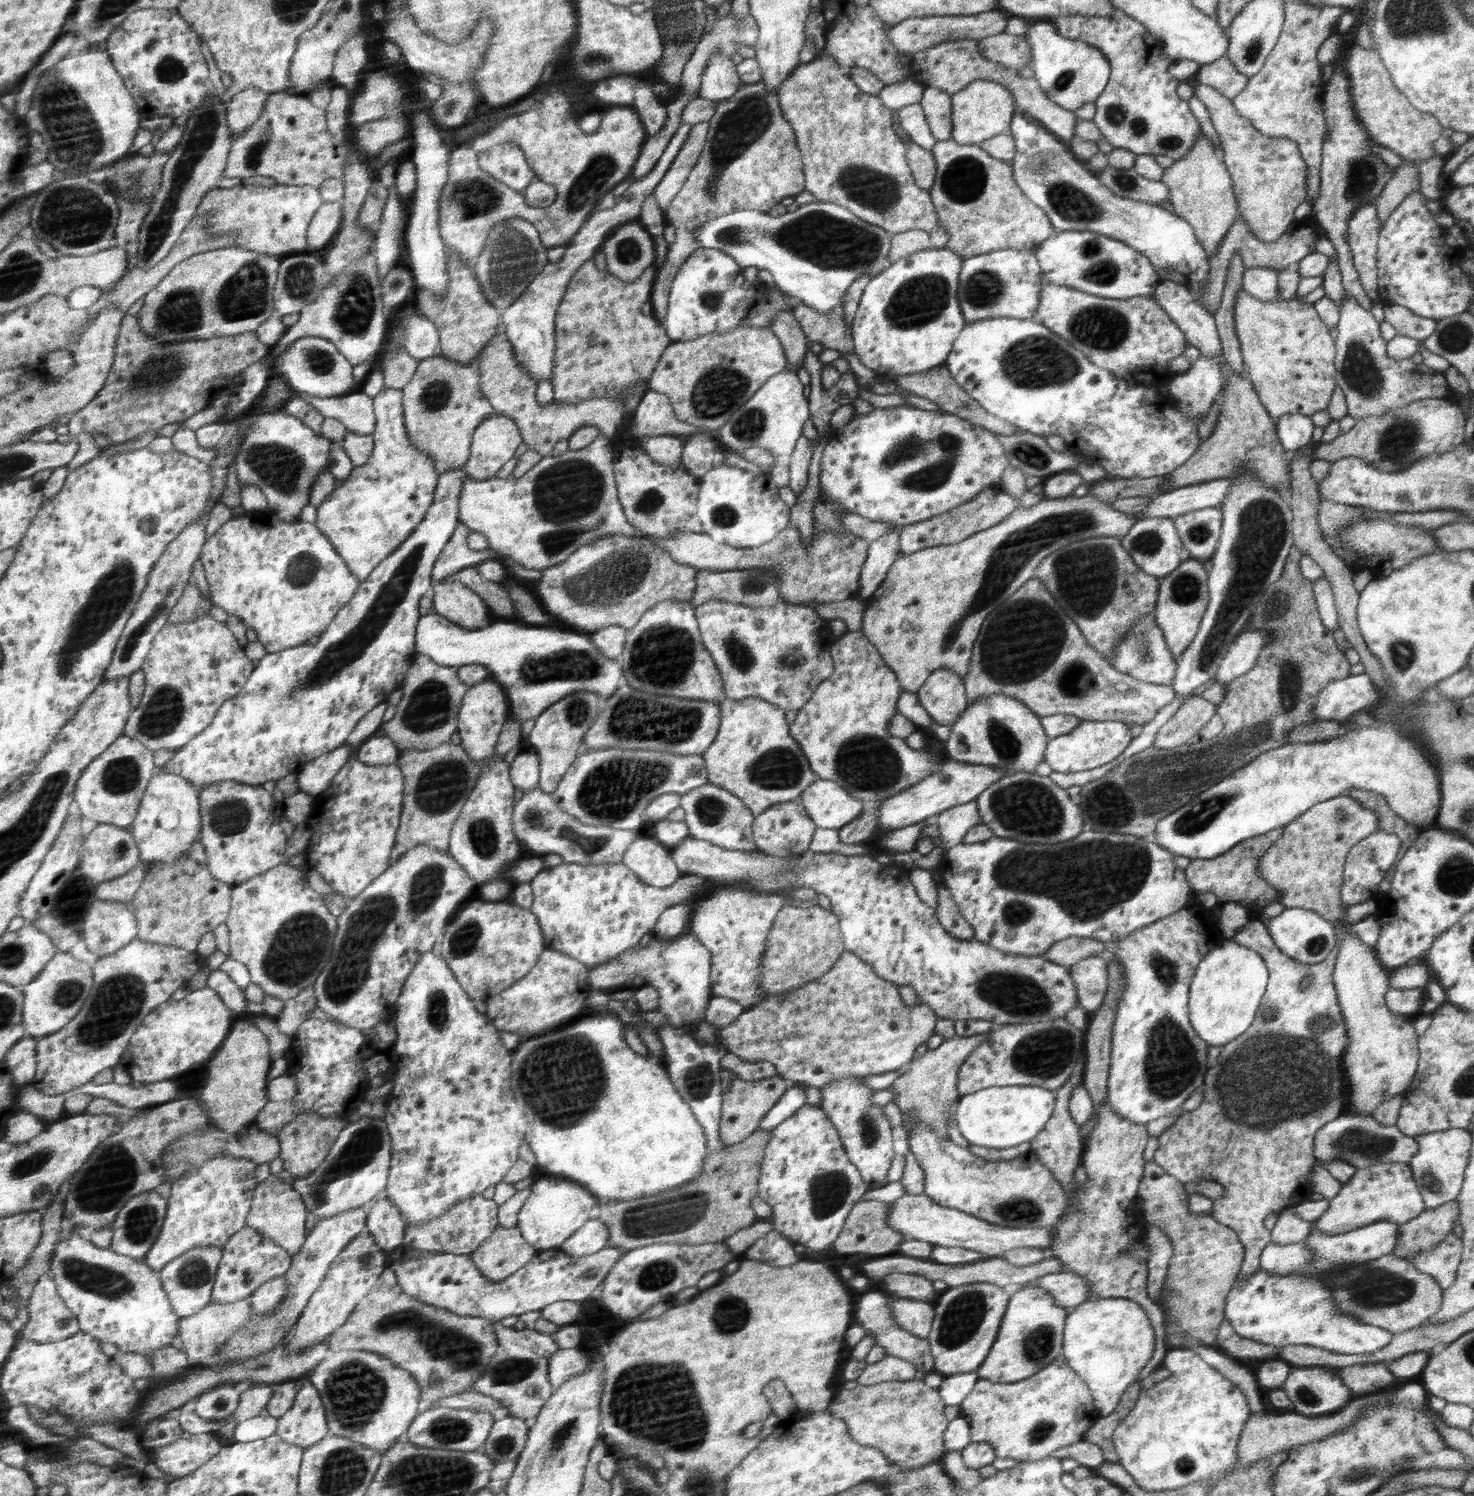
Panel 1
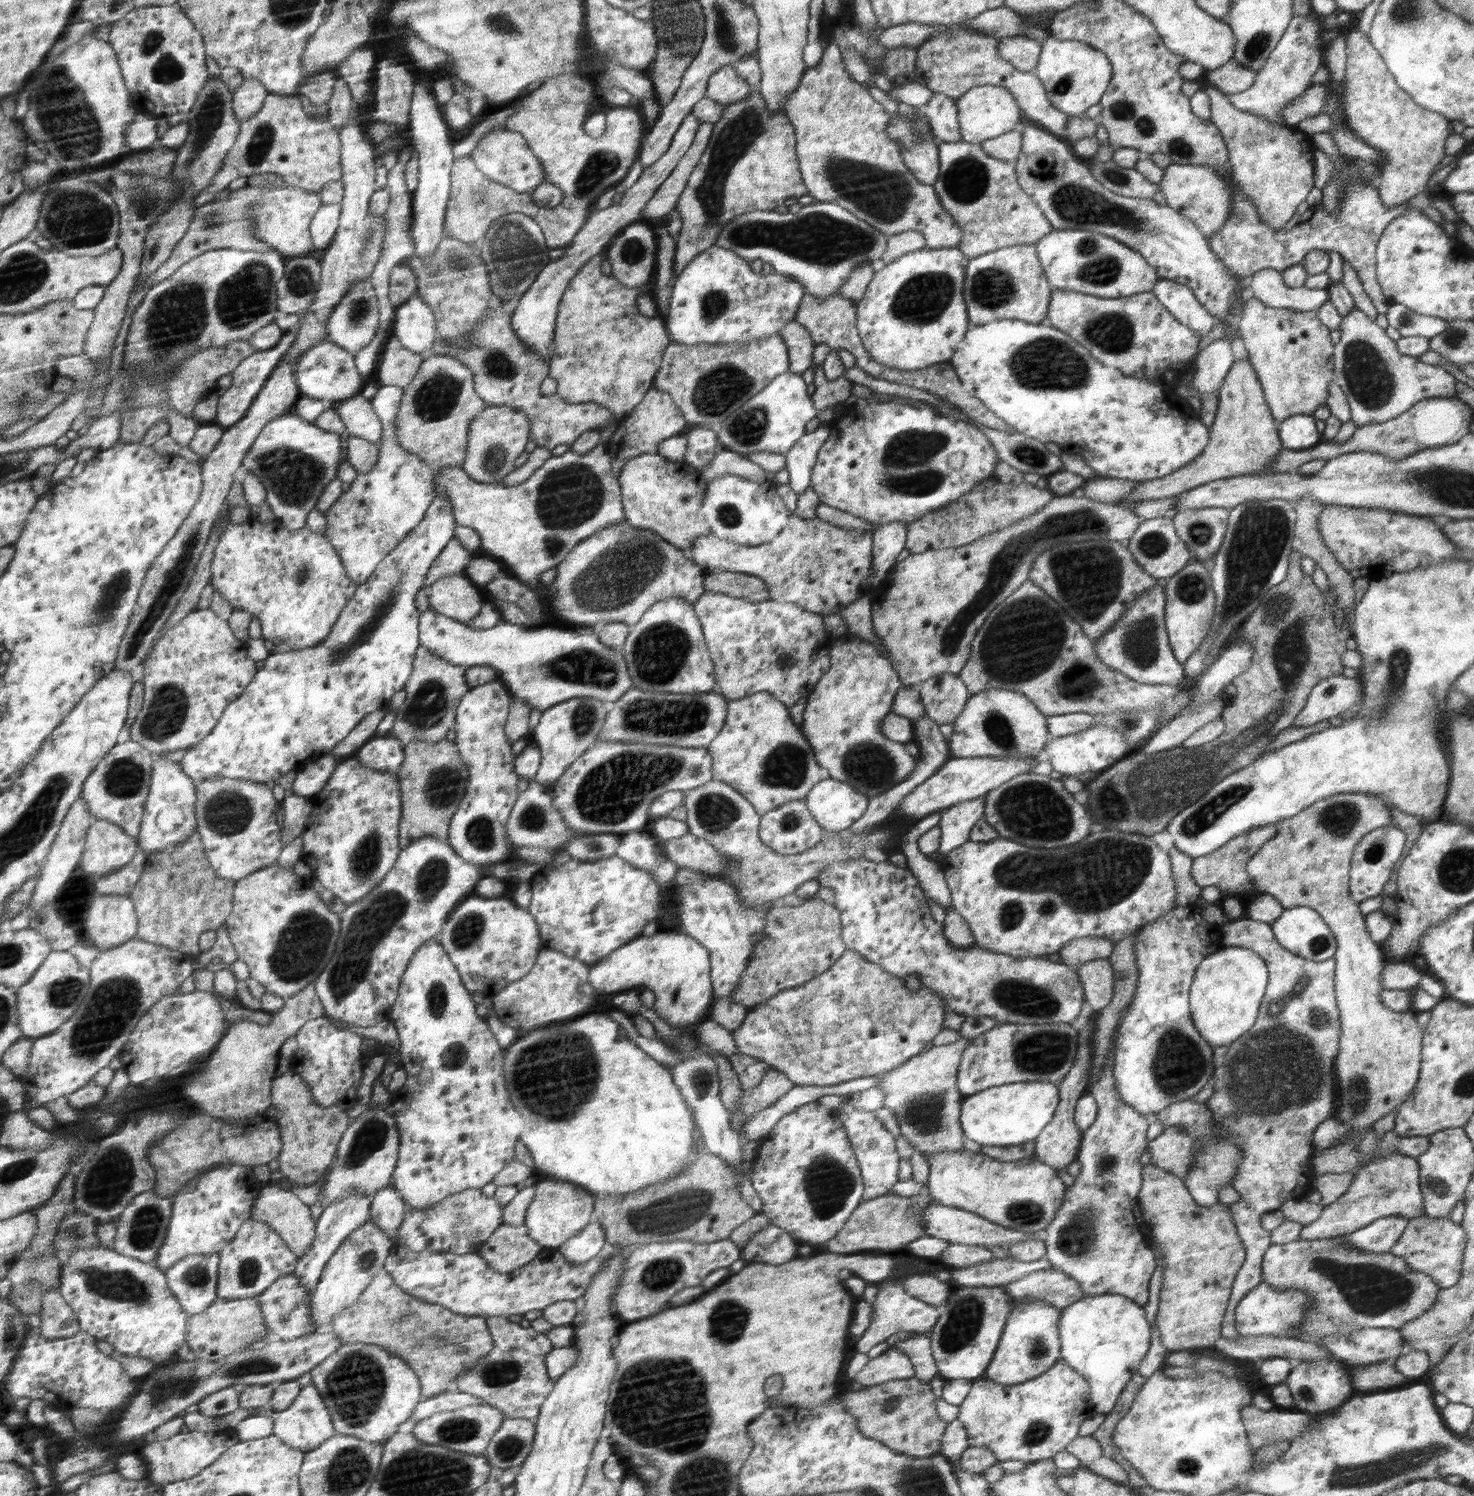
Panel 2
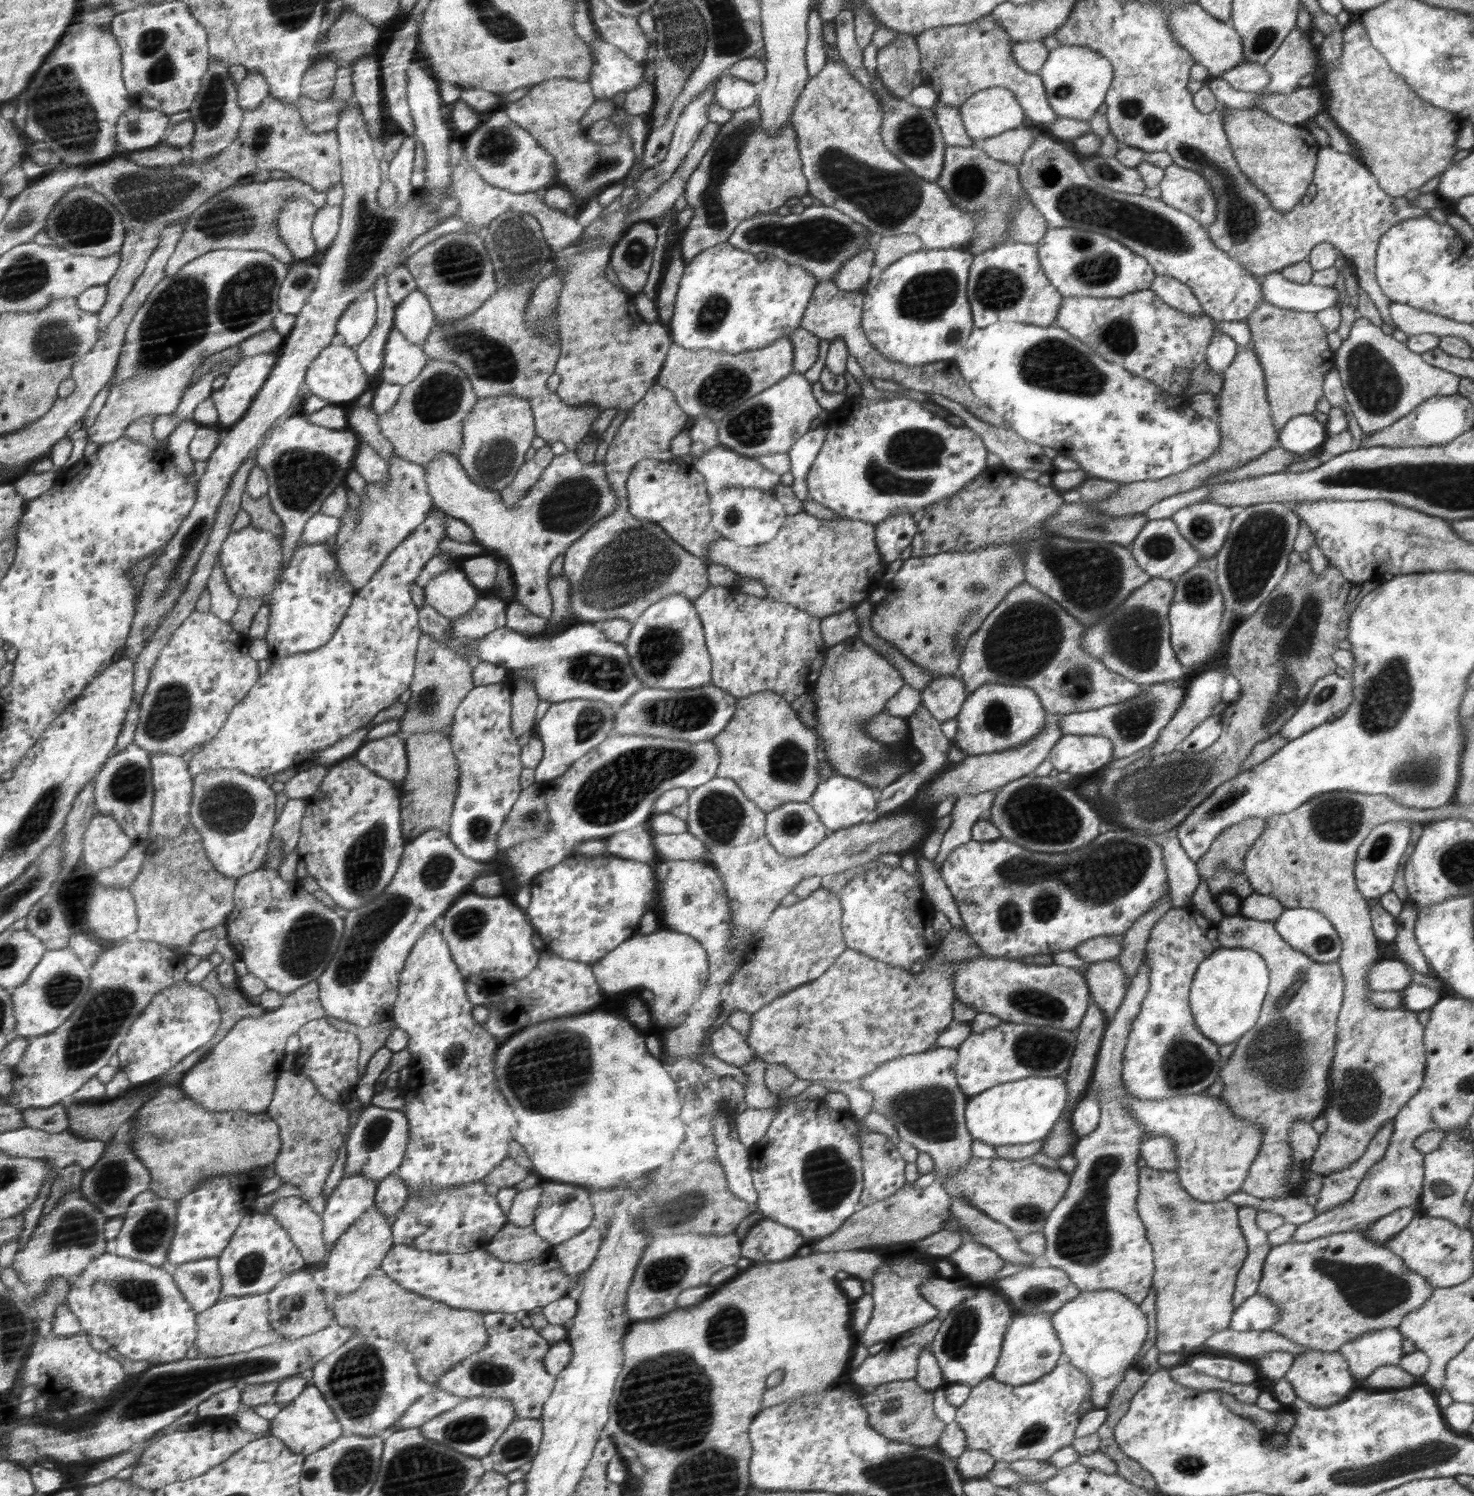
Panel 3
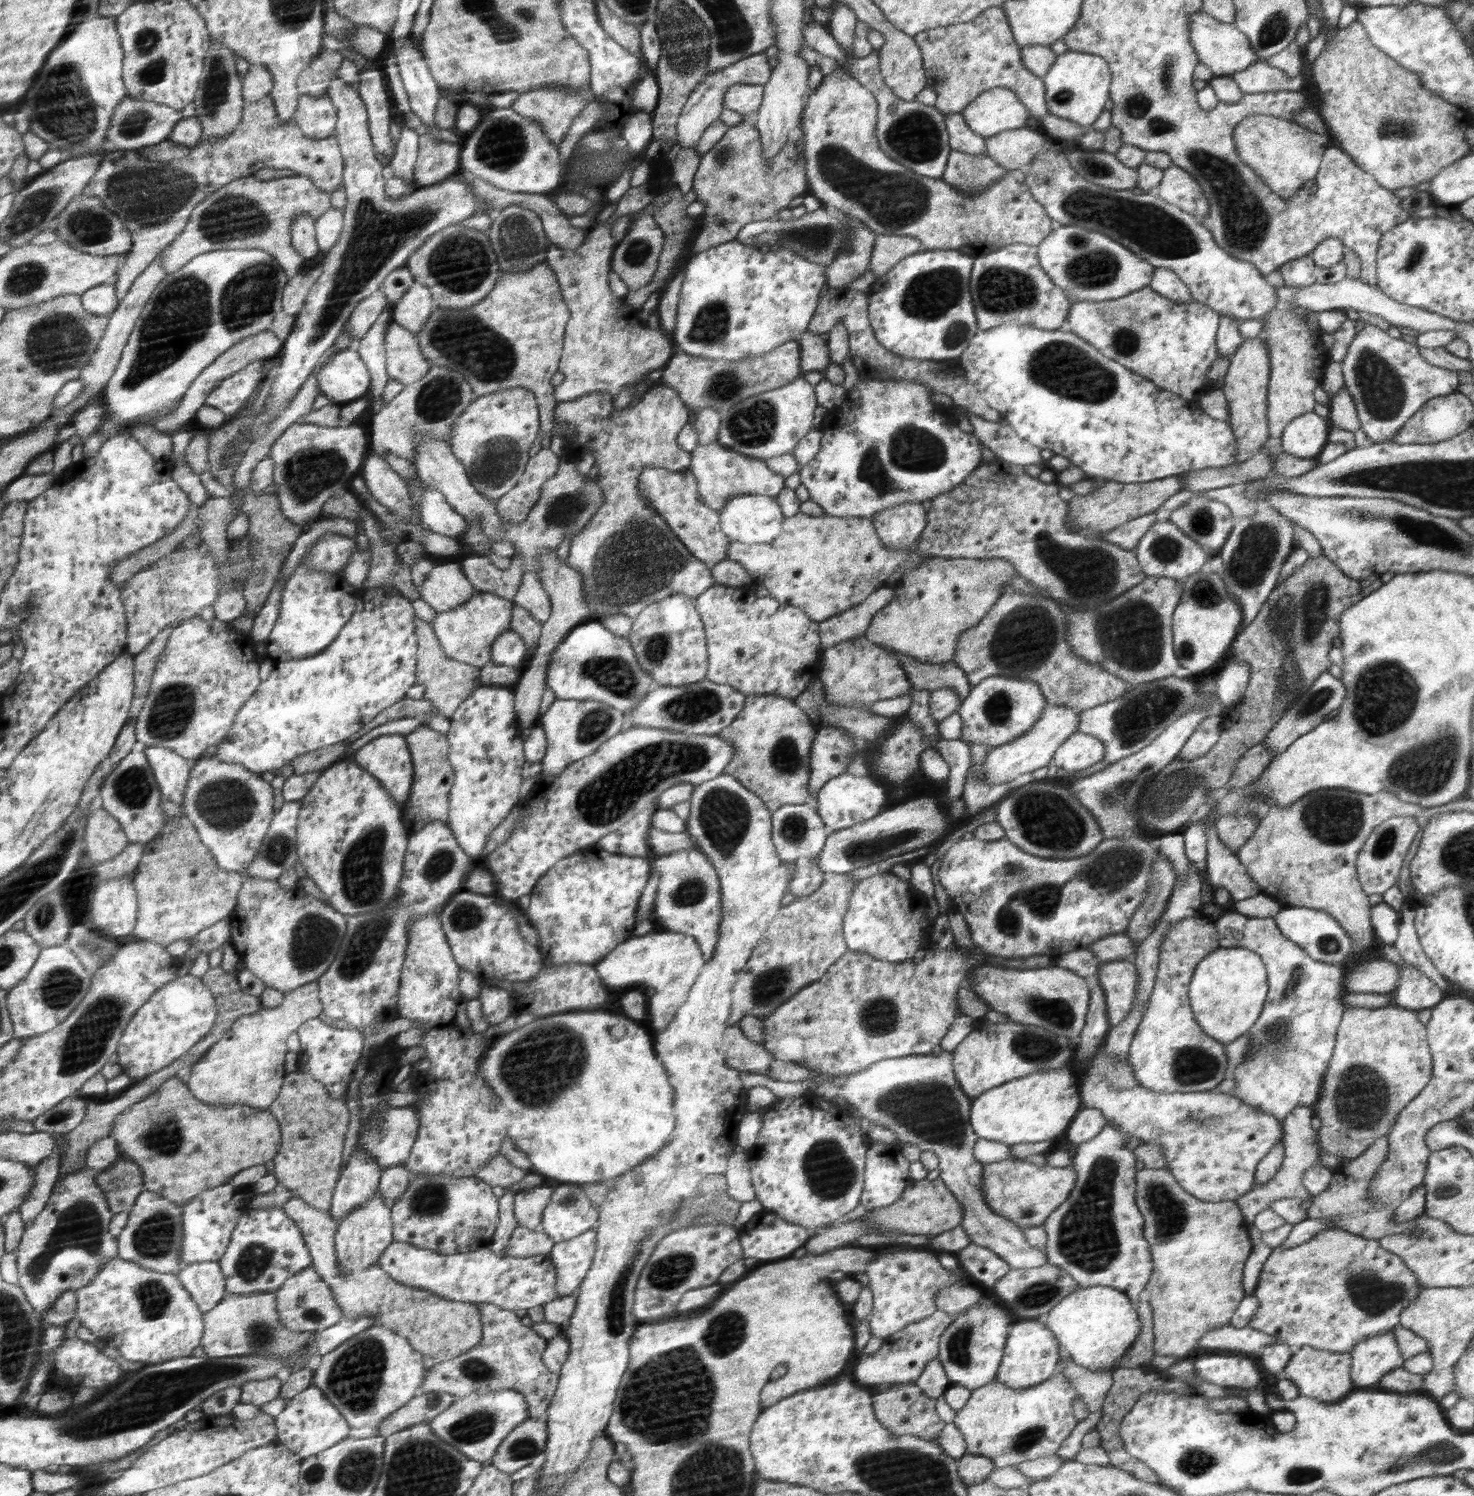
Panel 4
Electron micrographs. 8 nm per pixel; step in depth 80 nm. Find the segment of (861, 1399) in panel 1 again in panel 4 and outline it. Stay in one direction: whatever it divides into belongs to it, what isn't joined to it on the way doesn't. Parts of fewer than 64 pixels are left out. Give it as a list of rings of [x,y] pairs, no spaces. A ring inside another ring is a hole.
[[[916,1383],[895,1384],[873,1396],[873,1411],[876,1413],[877,1419],[894,1436],[913,1434],[920,1438],[936,1439],[944,1428],[945,1422],[940,1420],[935,1404],[936,1399],[926,1396]]]

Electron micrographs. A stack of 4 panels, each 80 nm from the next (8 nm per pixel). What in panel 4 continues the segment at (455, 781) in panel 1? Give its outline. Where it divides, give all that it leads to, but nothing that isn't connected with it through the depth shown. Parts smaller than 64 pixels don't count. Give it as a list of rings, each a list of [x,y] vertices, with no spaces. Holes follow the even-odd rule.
[[[420,727],[412,734],[406,735],[405,740],[413,757],[414,781],[408,803],[401,806],[401,812],[409,835],[412,835],[429,822],[449,822],[449,794],[454,784],[454,770],[448,762],[449,744],[445,734],[429,727]]]

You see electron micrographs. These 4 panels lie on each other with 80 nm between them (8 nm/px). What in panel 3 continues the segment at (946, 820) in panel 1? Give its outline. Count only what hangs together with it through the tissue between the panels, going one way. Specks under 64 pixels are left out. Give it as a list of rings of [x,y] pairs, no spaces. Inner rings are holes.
[[[997,789],[958,797],[949,812],[952,814],[952,824],[944,834],[939,853],[933,860],[937,872],[952,850],[973,839],[971,832],[976,822],[988,819],[996,791]]]

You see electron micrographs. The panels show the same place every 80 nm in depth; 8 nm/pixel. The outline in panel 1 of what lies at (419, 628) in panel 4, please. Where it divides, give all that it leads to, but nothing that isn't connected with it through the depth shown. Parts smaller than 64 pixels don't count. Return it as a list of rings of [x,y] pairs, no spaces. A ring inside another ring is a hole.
[[[418,654],[415,663],[409,668],[402,689],[402,701],[394,708],[394,718],[381,726],[375,732],[375,736],[386,736],[396,742],[400,754],[405,750],[415,748],[416,750],[432,750],[444,743],[450,742],[452,735],[457,732],[457,720],[460,718],[461,702],[467,695],[469,685],[458,677],[458,667],[447,667],[438,664],[429,656]]]

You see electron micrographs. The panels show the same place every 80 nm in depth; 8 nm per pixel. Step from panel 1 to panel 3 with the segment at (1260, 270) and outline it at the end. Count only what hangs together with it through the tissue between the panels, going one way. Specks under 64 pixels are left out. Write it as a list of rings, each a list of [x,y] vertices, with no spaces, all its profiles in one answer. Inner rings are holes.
[[[1269,272],[1262,282],[1262,297],[1266,303],[1280,308],[1315,312],[1328,307],[1340,306],[1341,294],[1334,286],[1314,286],[1308,284],[1295,284],[1286,281],[1276,272]]]

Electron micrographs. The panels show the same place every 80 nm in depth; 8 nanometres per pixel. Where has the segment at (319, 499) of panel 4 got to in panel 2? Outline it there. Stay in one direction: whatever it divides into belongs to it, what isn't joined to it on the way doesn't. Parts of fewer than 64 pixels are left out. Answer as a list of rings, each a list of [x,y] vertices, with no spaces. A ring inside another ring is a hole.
[[[286,412],[265,424],[241,465],[265,485],[265,501],[276,520],[289,531],[295,531],[306,526],[308,513],[315,508],[324,487],[337,478],[343,460],[340,435]]]

